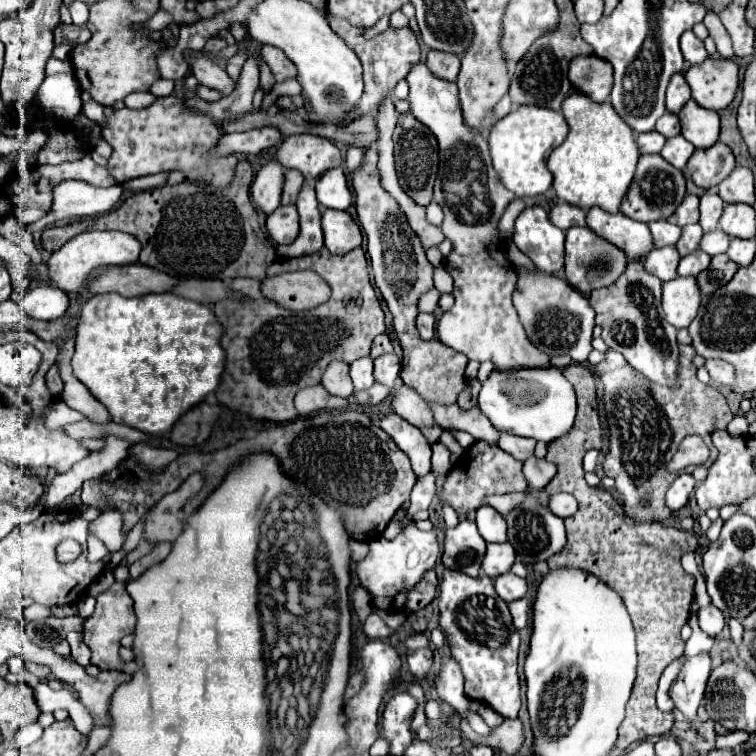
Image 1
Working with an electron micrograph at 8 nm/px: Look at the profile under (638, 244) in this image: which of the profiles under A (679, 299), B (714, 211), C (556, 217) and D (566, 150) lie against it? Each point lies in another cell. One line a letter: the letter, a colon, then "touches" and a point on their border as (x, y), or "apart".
A: apart
B: apart
C: touches (585, 219)
D: touches (603, 209)

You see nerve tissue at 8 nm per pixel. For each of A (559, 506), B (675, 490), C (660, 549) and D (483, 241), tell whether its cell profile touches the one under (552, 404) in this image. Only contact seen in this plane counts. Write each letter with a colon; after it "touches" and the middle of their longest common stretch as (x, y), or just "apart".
A: apart
B: apart
C: touches (576, 405)
D: touches (522, 368)

